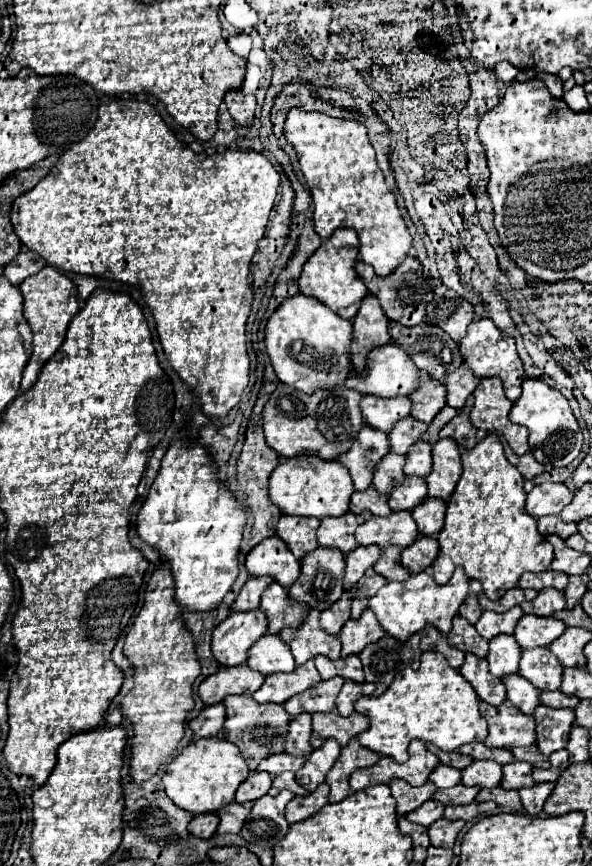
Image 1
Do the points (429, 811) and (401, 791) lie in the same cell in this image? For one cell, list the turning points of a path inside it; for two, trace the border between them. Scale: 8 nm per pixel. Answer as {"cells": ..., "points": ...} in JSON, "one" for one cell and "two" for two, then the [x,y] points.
{"cells":"two","points":[[405,817],[406,814],[420,808],[424,802],[429,802],[433,799]]}

